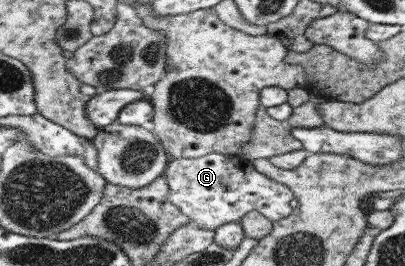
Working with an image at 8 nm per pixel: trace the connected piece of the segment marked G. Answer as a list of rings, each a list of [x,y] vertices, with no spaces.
[[[213,152],[196,158],[172,158],[166,163],[164,177],[167,179],[169,187],[169,202],[177,207],[183,216],[189,218],[190,222],[197,224],[201,229],[213,231],[221,225],[240,222],[247,213],[253,211],[259,212],[261,216],[273,223],[285,220],[293,213],[291,201],[294,199],[294,194],[289,186],[277,183],[277,181],[273,181],[273,178],[257,173],[251,161],[245,160],[239,155],[231,156],[229,152]]]

